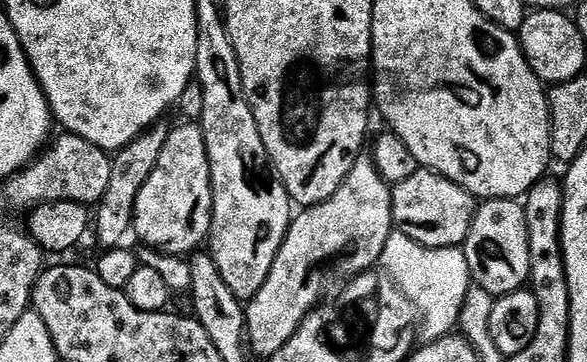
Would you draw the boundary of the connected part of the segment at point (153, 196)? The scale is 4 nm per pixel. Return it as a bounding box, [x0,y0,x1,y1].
[133,123,212,257]

